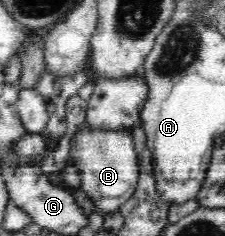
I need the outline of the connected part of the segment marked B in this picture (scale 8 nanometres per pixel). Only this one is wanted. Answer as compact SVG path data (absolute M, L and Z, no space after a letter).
M84 119L69 136L69 166L76 170L81 180L81 189L90 199L116 199L126 195L130 189L136 189L140 175L139 155L131 129L98 127Z

